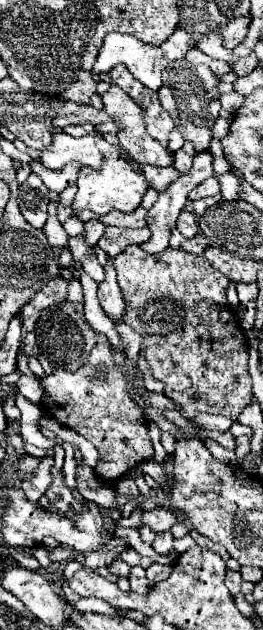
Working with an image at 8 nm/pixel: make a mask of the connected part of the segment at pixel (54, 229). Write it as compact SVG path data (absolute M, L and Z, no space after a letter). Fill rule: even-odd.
M50 203L50 207L48 207L48 223L44 225L42 231L44 231L44 235L48 237L48 241L52 243L52 247L64 247L66 241L68 241L68 235L64 233L60 221L56 219L56 207L58 207L58 205Z

